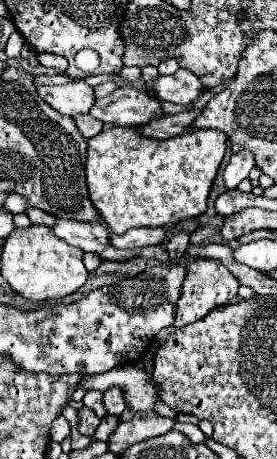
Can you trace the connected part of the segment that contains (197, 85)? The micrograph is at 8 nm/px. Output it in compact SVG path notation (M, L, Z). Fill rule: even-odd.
M179 68L171 76L159 76L155 82L145 84L143 90L155 94L159 100L167 100L173 104L191 104L201 94L201 80L189 70Z

